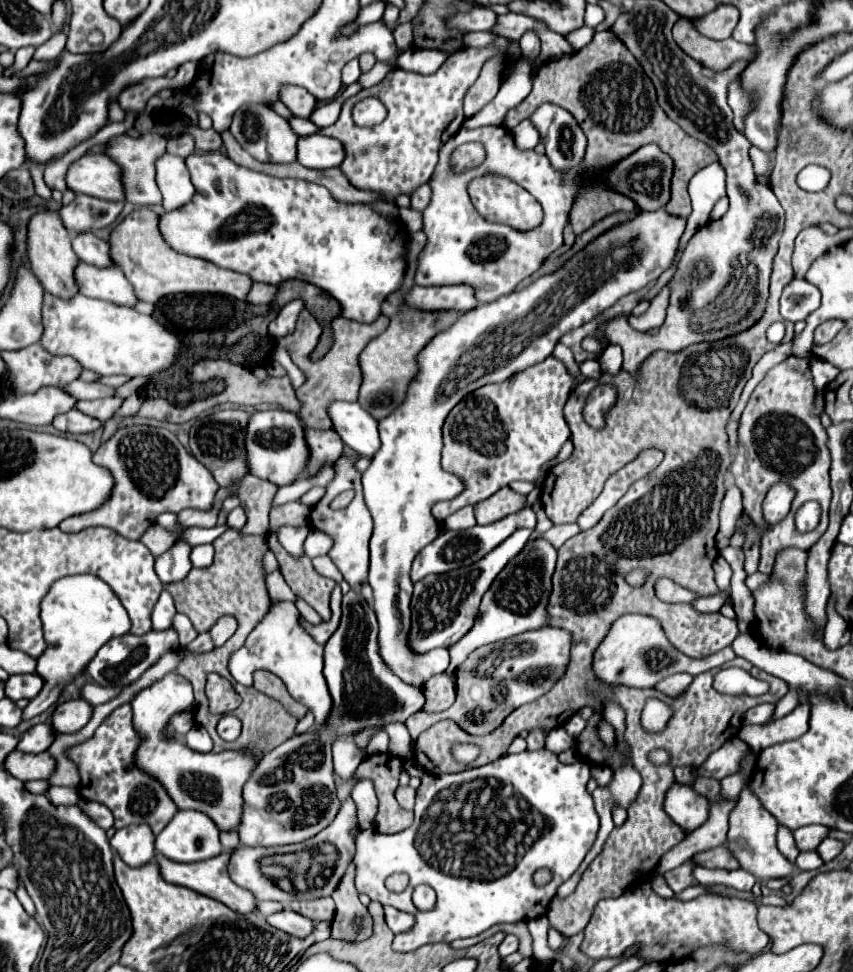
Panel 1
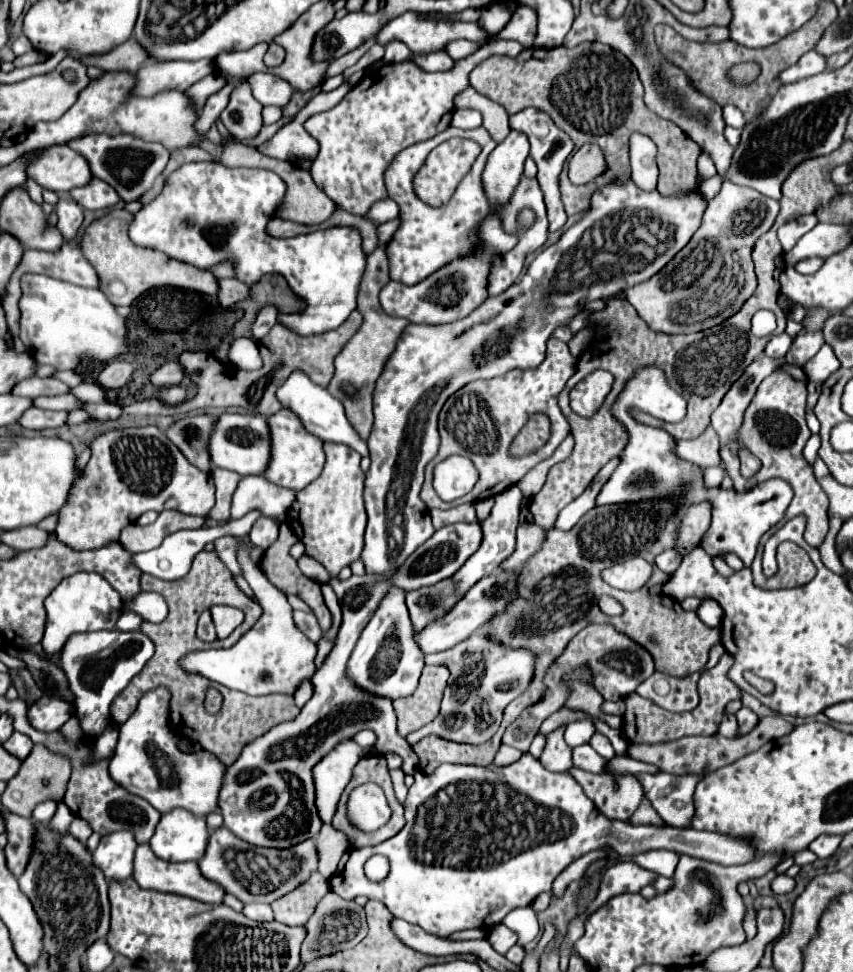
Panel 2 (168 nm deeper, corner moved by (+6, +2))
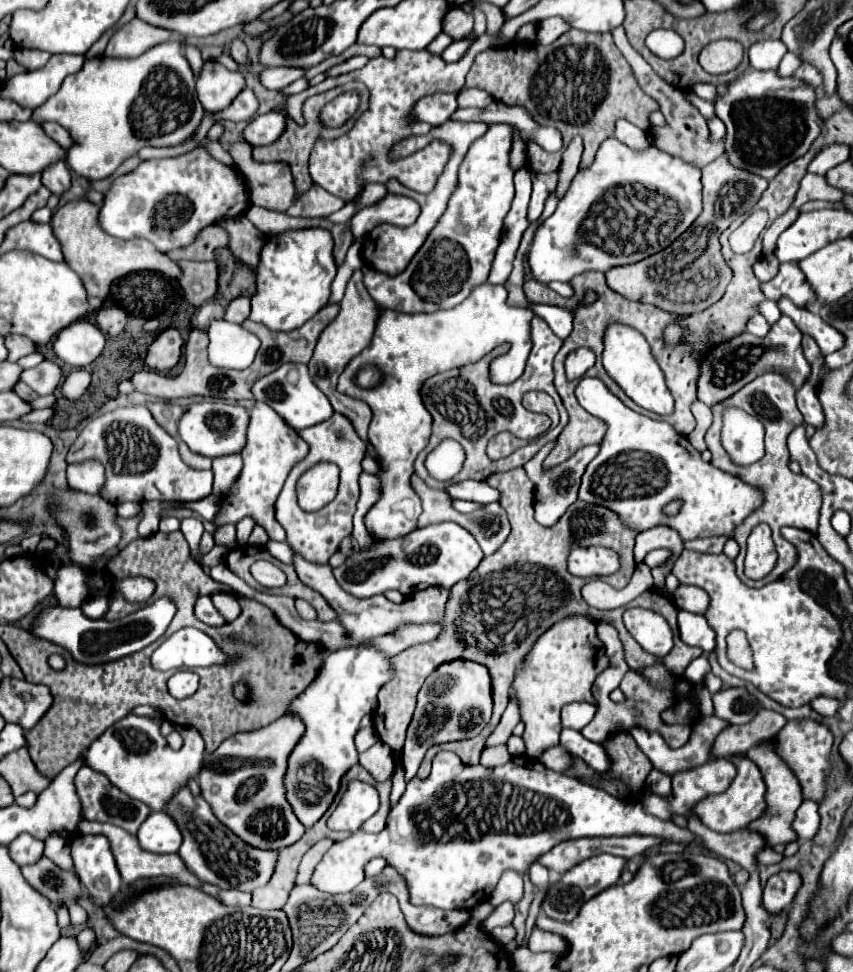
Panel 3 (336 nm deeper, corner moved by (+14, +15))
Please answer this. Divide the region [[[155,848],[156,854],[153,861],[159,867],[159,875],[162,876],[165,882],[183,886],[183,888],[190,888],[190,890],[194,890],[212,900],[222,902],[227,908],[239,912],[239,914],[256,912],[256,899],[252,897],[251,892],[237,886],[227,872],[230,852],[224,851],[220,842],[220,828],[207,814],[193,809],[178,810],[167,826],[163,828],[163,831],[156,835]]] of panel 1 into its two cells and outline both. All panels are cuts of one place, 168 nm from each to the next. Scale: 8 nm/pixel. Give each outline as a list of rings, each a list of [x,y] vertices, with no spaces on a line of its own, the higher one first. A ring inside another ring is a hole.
[[[193,809],[178,810],[163,831],[155,837],[156,853],[173,862],[200,862],[224,852],[220,842],[220,828],[203,812]]]
[[[222,852],[219,856],[207,860],[200,860],[200,862],[173,862],[168,860],[163,854],[156,853],[153,861],[159,867],[159,875],[162,876],[165,882],[183,886],[183,888],[190,888],[203,896],[207,896],[212,900],[217,900],[225,904],[230,910],[239,912],[239,914],[248,914],[256,912],[256,899],[252,897],[251,892],[237,886],[230,878],[227,872],[227,864],[230,857],[230,852]]]

